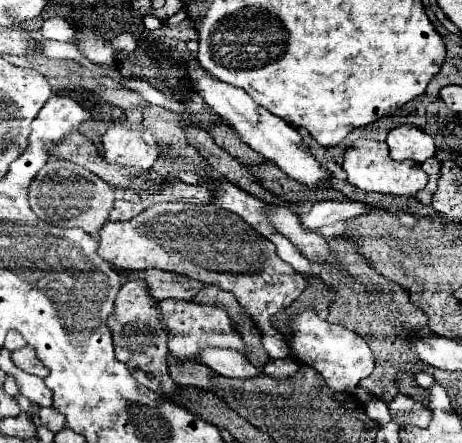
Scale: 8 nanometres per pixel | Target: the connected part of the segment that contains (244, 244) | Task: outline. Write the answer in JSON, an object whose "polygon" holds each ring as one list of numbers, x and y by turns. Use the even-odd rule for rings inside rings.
{"polygon":[[157,202,125,222,107,222,99,232,99,256,113,262,121,270,171,270,177,274,187,274,205,284,215,284,223,290,229,290,237,302,245,308,245,312,253,318,263,336,263,348,271,358,287,358,287,344,283,342,283,334,271,326,271,316,281,308,287,308,305,288,307,278,293,270,287,262,277,256,275,244,263,238,257,230,251,230,239,214,231,214,217,204,193,204,193,202]]}

